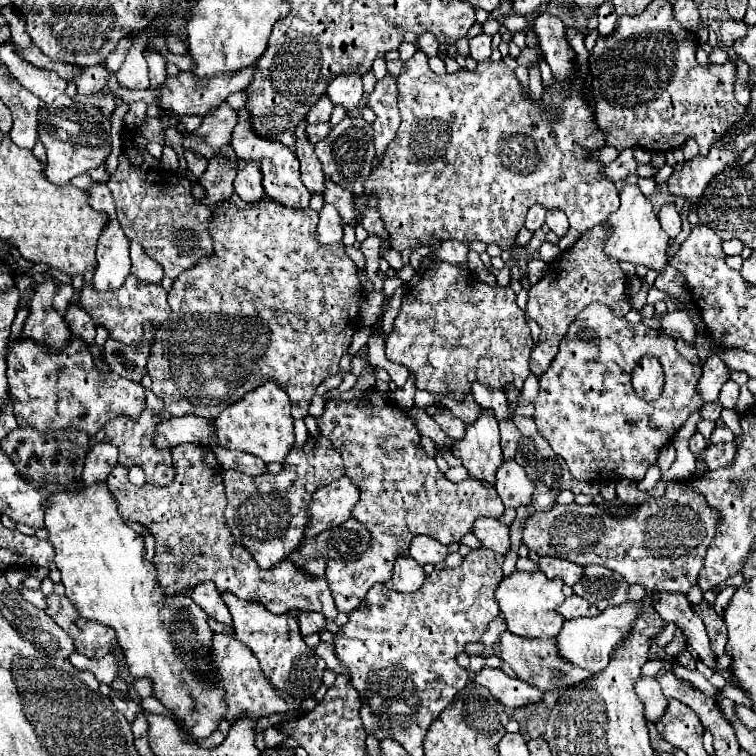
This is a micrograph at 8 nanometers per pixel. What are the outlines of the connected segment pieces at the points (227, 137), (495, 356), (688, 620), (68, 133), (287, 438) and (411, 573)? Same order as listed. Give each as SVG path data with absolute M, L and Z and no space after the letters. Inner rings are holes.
M225 101L203 117L203 123L195 133L185 135L183 147L197 155L203 155L205 159L213 159L219 155L221 147L231 143L231 133L235 125L237 111Z
M439 263L405 295L393 331L385 341L385 353L389 361L407 367L409 373L415 375L415 389L451 395L455 401L463 401L465 395L471 393L475 381L493 389L507 389L507 385L513 385L519 391L523 389L525 379L531 375L529 355L533 349L533 337L525 311L517 307L515 291L511 287L487 285L475 279L463 265Z
M667 591L659 593L659 601L655 603L655 611L665 619L665 621L673 621L689 639L691 647L695 649L695 653L701 657L701 661L715 669L715 653L711 651L709 645L709 637L705 631L705 625L701 621L701 617L697 617L697 613L687 605L687 599L683 593L671 595Z
M67 95L57 97L39 113L39 141L47 151L45 177L55 185L67 185L73 177L103 165L111 151L111 121L93 105L77 103Z
M267 381L261 387L249 391L241 401L221 411L219 417L215 419L215 427L219 435L219 445L223 445L225 449L253 453L261 457L265 463L271 461L281 463L295 443L289 397L273 381Z
M399 557L393 567L393 577L385 583L387 589L415 593L425 581L425 571L411 557Z

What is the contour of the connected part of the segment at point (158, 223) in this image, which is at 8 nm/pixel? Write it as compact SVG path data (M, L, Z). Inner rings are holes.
M121 153L119 167L111 175L107 187L113 193L117 217L125 235L141 243L143 251L163 267L167 277L177 279L181 271L191 269L201 257L213 251L213 241L207 231L211 209L193 199L191 181L187 177L151 169L141 171L129 163L125 153Z

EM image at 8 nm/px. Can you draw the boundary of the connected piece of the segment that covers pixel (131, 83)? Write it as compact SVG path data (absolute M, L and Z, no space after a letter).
M147 33L133 35L133 45L131 45L131 49L129 49L123 65L117 71L117 79L127 89L149 89L147 61L145 61L145 55L143 55L147 39L149 39Z

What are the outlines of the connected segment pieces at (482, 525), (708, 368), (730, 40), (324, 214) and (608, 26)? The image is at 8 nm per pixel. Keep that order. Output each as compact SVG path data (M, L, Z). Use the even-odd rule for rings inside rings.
M481 517L481 521L477 521L477 525L473 525L473 533L481 541L483 547L487 547L499 555L507 555L507 551L511 549L509 527L501 525L497 519Z
M713 355L705 365L703 365L703 375L699 379L699 391L703 401L717 401L721 387L729 381L729 367Z
M725 21L721 23L719 43L721 47L731 47L737 39L743 39L747 33L747 25L743 21Z
M323 205L319 211L319 223L317 223L317 241L321 245L337 245L343 237L341 219L337 217L337 211L333 205Z
M601 5L599 7L599 27L597 31L605 37L611 35L615 29L615 21L617 21L617 13L613 13L613 5Z

